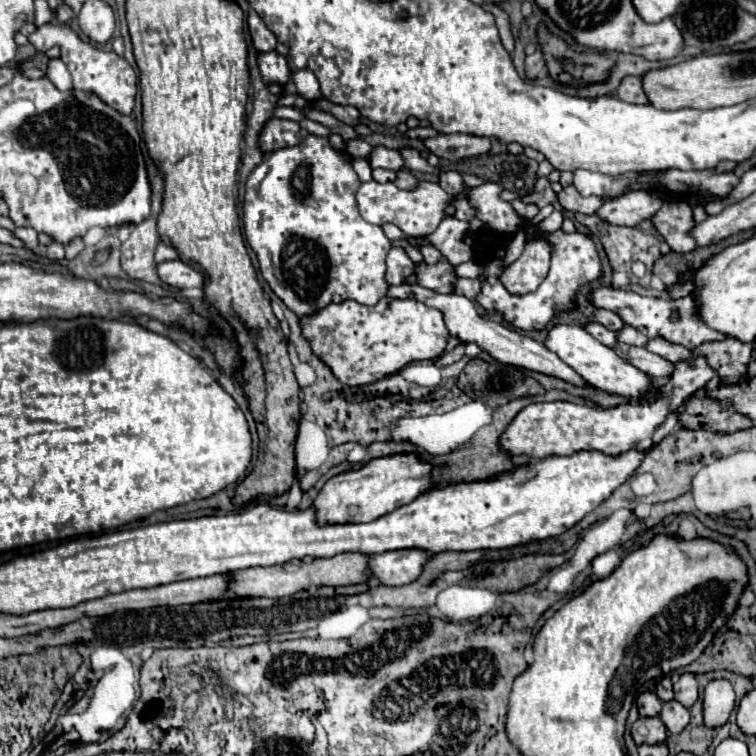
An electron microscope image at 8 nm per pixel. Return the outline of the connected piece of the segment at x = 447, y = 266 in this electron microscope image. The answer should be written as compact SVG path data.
M442 258L434 266L418 262L414 274L416 274L418 284L422 284L424 288L430 288L434 292L442 292L442 294L452 294L456 288L456 280L458 280L456 268L446 258Z

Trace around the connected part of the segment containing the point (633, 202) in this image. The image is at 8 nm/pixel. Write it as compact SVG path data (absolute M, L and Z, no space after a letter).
M632 190L620 198L606 200L596 210L596 216L614 226L638 226L642 220L652 218L660 206L662 200L656 192Z

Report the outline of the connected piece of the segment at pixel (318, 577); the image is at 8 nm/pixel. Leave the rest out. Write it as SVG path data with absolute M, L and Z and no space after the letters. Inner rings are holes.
M336 554L332 558L314 560L312 564L306 564L302 560L290 560L282 566L270 566L270 568L246 568L242 572L230 574L234 576L234 588L230 588L240 598L280 598L296 594L312 584L316 586L348 586L348 584L360 584L368 582L372 574L368 572L368 556L364 554Z

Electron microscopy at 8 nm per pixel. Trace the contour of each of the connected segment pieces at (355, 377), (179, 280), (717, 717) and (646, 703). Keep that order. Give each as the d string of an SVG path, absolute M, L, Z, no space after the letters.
M384 296L374 306L348 300L342 304L330 304L314 316L300 318L300 322L312 350L346 386L370 384L384 376L396 374L414 360L434 360L444 352L450 336L442 314L412 298L396 300Z
M166 260L158 264L158 276L172 288L202 288L204 276L182 260Z
M712 680L704 690L704 722L706 726L726 724L734 710L734 688L728 680Z
M642 692L636 700L640 716L658 716L662 710L662 700L654 692Z

